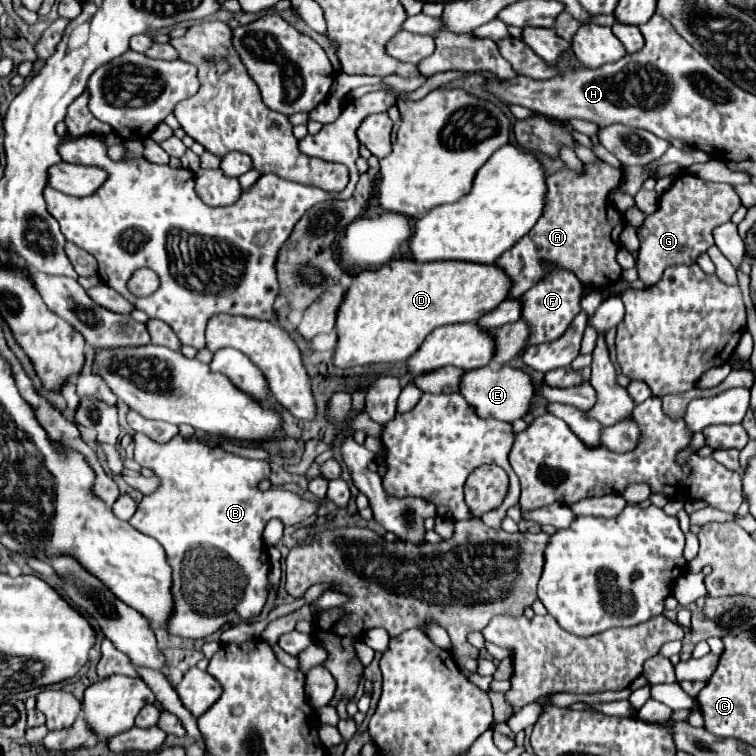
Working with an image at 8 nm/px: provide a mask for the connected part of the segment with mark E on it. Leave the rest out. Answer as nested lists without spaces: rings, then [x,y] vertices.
[[[502,365],[502,367],[482,367],[478,371],[466,371],[460,379],[460,395],[466,399],[466,403],[470,407],[474,407],[474,413],[482,419],[498,419],[498,421],[516,421],[522,419],[532,403],[534,397],[534,389],[532,389],[532,381],[530,375]]]

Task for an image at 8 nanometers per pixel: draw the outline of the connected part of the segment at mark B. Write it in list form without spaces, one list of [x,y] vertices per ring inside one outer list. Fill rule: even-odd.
[[[142,433],[134,435],[134,459],[156,473],[160,479],[160,487],[146,495],[140,503],[136,513],[130,517],[130,525],[138,529],[140,533],[146,533],[154,537],[168,555],[168,561],[174,569],[174,585],[172,595],[176,601],[174,615],[166,629],[172,635],[178,637],[206,637],[210,633],[216,633],[224,627],[224,623],[230,623],[230,611],[238,619],[254,619],[268,597],[268,571],[270,571],[270,559],[262,541],[262,531],[266,523],[271,519],[281,519],[284,526],[300,525],[304,519],[314,515],[318,511],[316,503],[310,503],[302,499],[296,493],[290,493],[286,489],[268,489],[260,491],[258,483],[260,479],[268,479],[270,475],[270,463],[268,461],[252,461],[236,457],[228,451],[224,451],[218,445],[208,445],[200,439],[182,437],[176,435],[168,443],[154,443]],[[224,611],[224,617],[220,619],[218,613]]]

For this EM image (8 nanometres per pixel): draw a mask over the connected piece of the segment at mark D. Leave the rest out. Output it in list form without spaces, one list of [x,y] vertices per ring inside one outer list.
[[[394,259],[386,263],[386,267],[380,269],[370,269],[370,271],[360,271],[354,277],[354,283],[346,291],[346,299],[338,309],[338,321],[336,321],[336,331],[338,331],[338,345],[334,353],[334,365],[336,367],[354,367],[354,365],[368,365],[368,363],[398,363],[406,361],[414,351],[418,351],[418,345],[436,329],[442,325],[452,325],[452,323],[470,323],[478,321],[482,315],[490,313],[494,307],[498,307],[506,297],[510,295],[510,277],[500,269],[500,267],[474,267],[474,263],[418,263],[412,259]]]

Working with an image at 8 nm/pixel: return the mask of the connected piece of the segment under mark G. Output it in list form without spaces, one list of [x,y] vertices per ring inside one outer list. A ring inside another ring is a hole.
[[[682,173],[674,179],[674,185],[658,199],[658,209],[646,217],[638,229],[640,251],[636,261],[638,279],[646,287],[656,285],[662,279],[662,273],[670,265],[692,265],[698,255],[706,253],[712,245],[712,229],[730,221],[730,217],[740,207],[740,197],[728,183],[704,181],[692,173]]]

